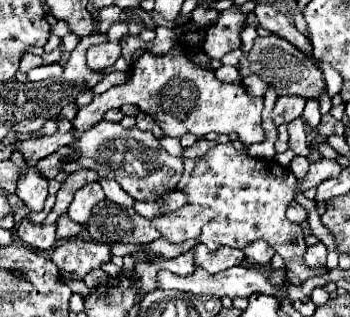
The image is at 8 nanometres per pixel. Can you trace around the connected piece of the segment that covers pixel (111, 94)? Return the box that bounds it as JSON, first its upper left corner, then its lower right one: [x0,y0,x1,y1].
[73,40,263,146]

